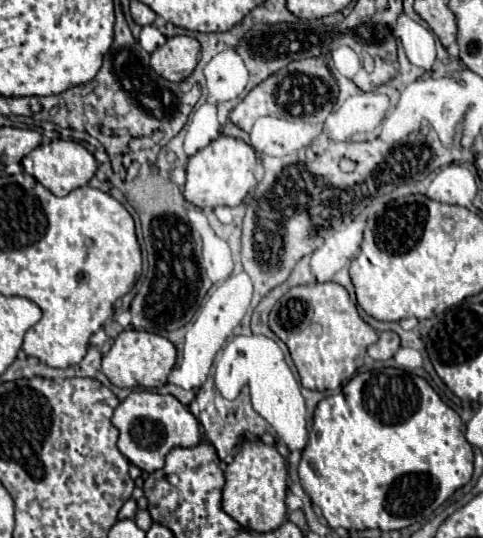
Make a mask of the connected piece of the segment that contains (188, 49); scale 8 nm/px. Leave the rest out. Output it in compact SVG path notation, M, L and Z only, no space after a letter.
M170 37L160 49L152 53L152 69L166 81L180 83L188 79L198 63L200 43L194 37Z

